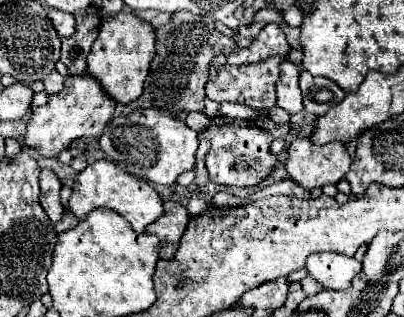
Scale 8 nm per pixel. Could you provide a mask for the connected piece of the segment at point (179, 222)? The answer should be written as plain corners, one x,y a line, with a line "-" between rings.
166,201
162,217
146,227
146,233
152,233
160,239
160,243
162,243
160,257
162,259
174,257
174,253
178,249
178,241
188,225
188,219
190,219
190,215
188,215
186,207
182,207
176,201

